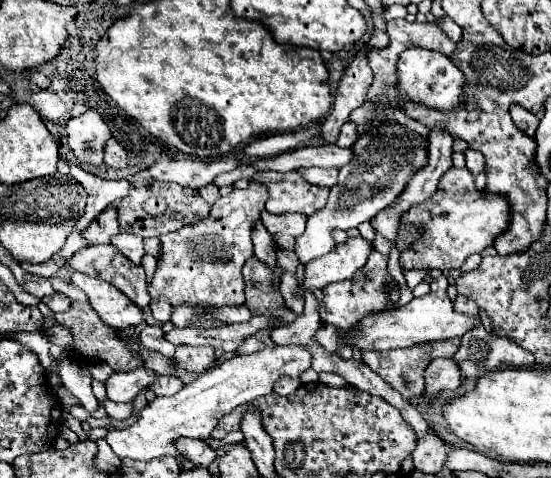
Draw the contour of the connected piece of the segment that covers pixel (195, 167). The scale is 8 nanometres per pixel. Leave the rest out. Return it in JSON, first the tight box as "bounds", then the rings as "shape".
{"bounds":[146,156,238,190],"shape":[[[228,156],[214,162],[198,162],[198,160],[158,160],[146,170],[152,178],[162,182],[176,182],[184,188],[200,190],[206,184],[212,184],[212,180],[228,170],[238,168],[238,158]]]}

